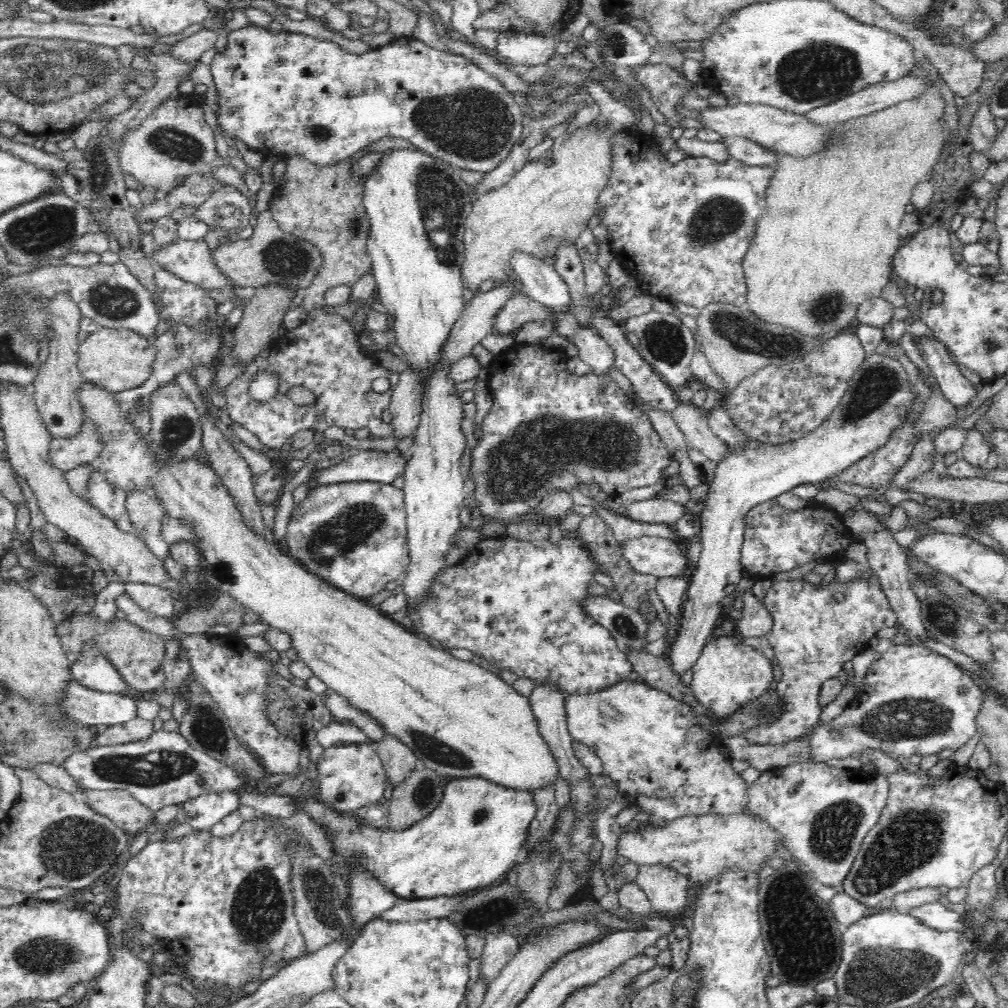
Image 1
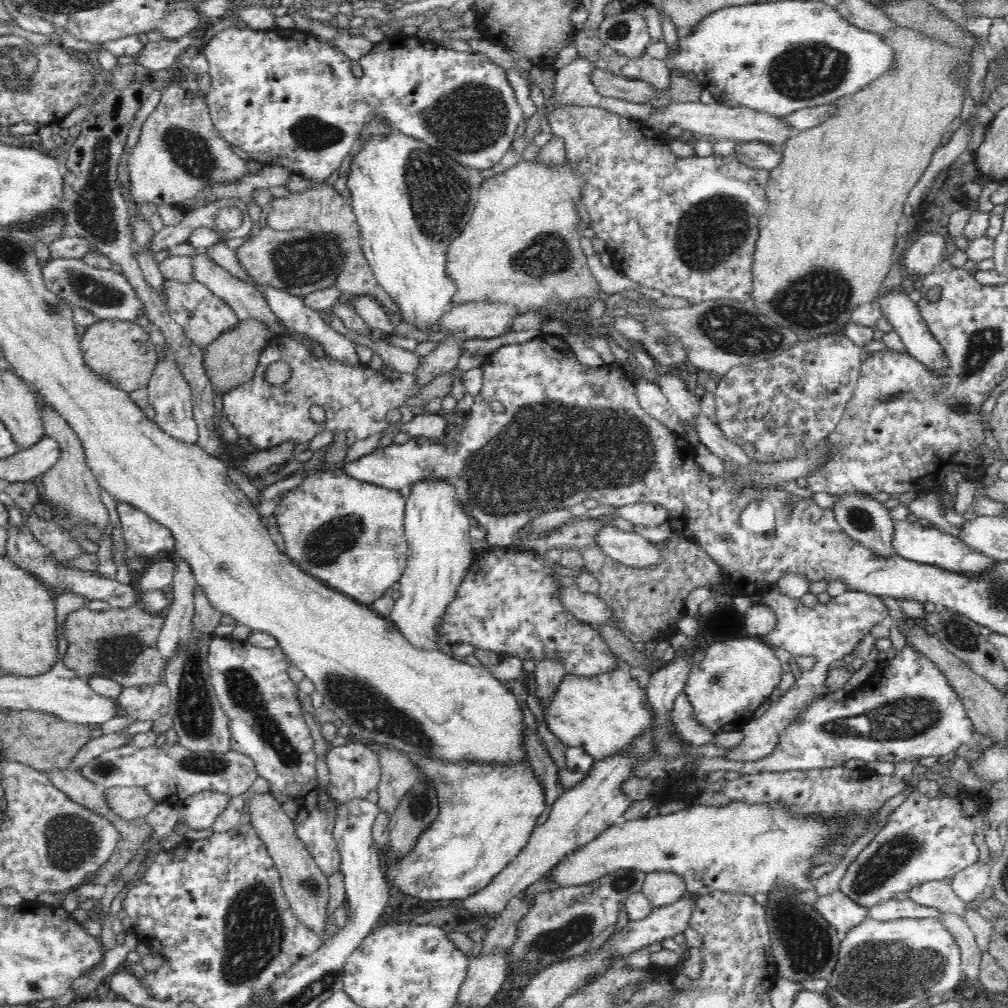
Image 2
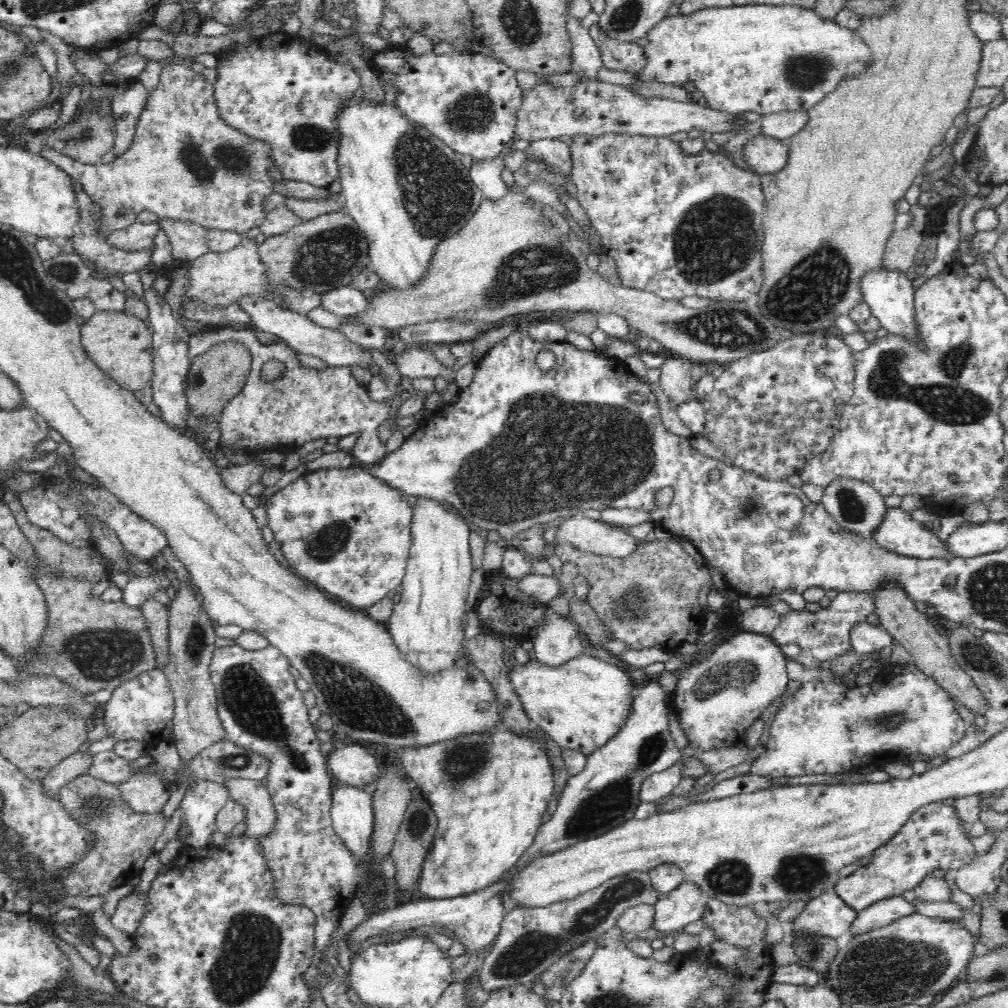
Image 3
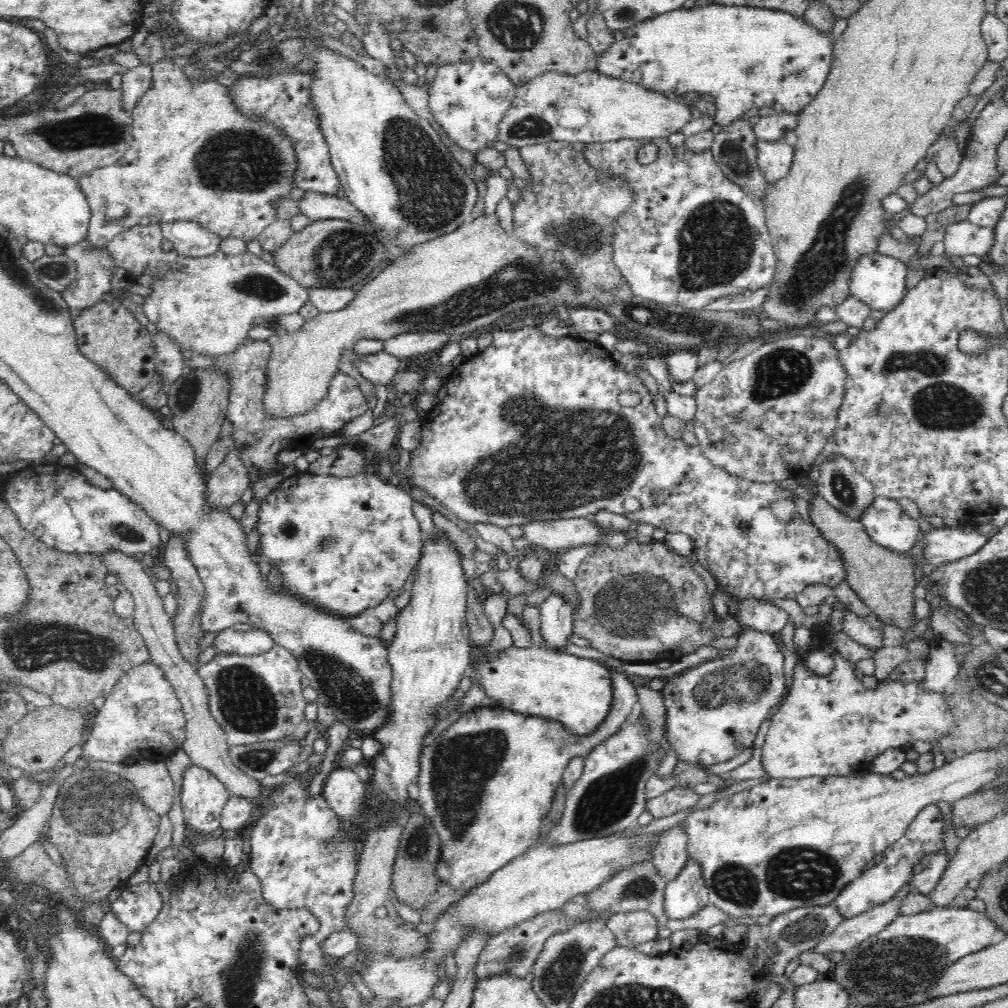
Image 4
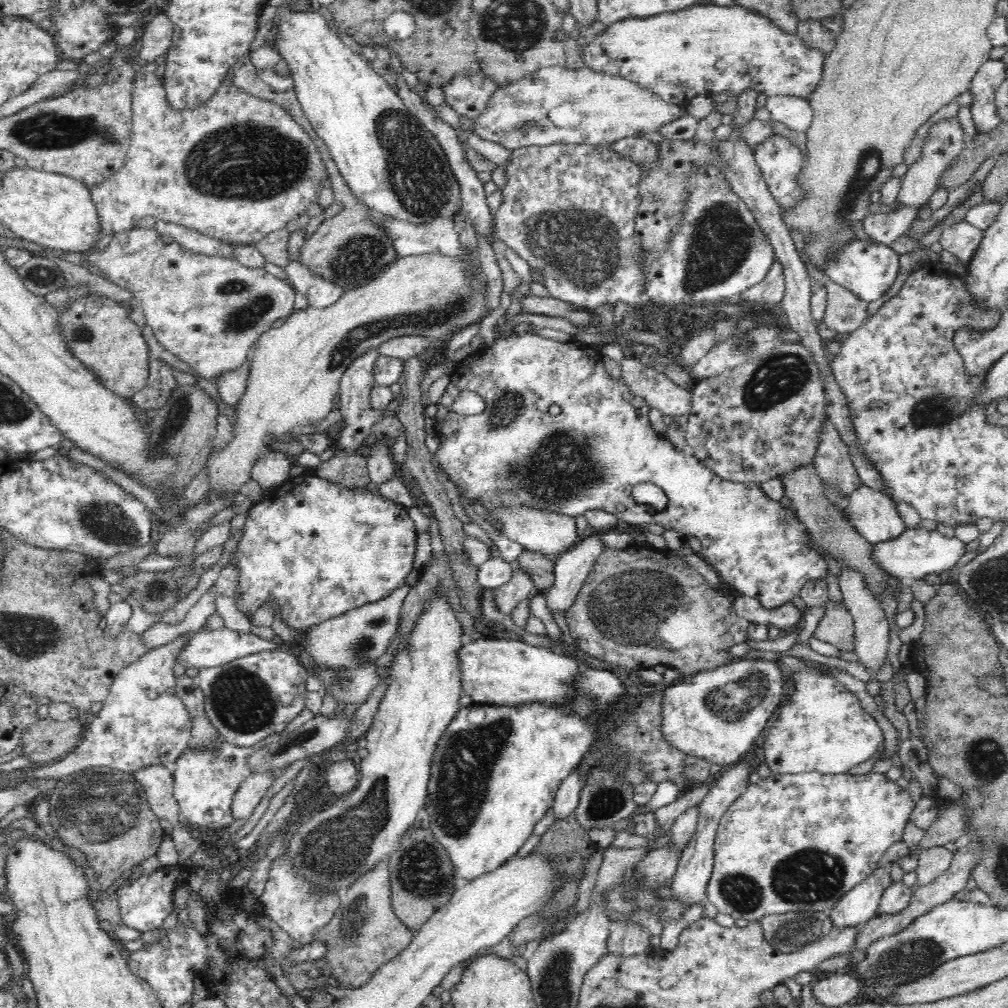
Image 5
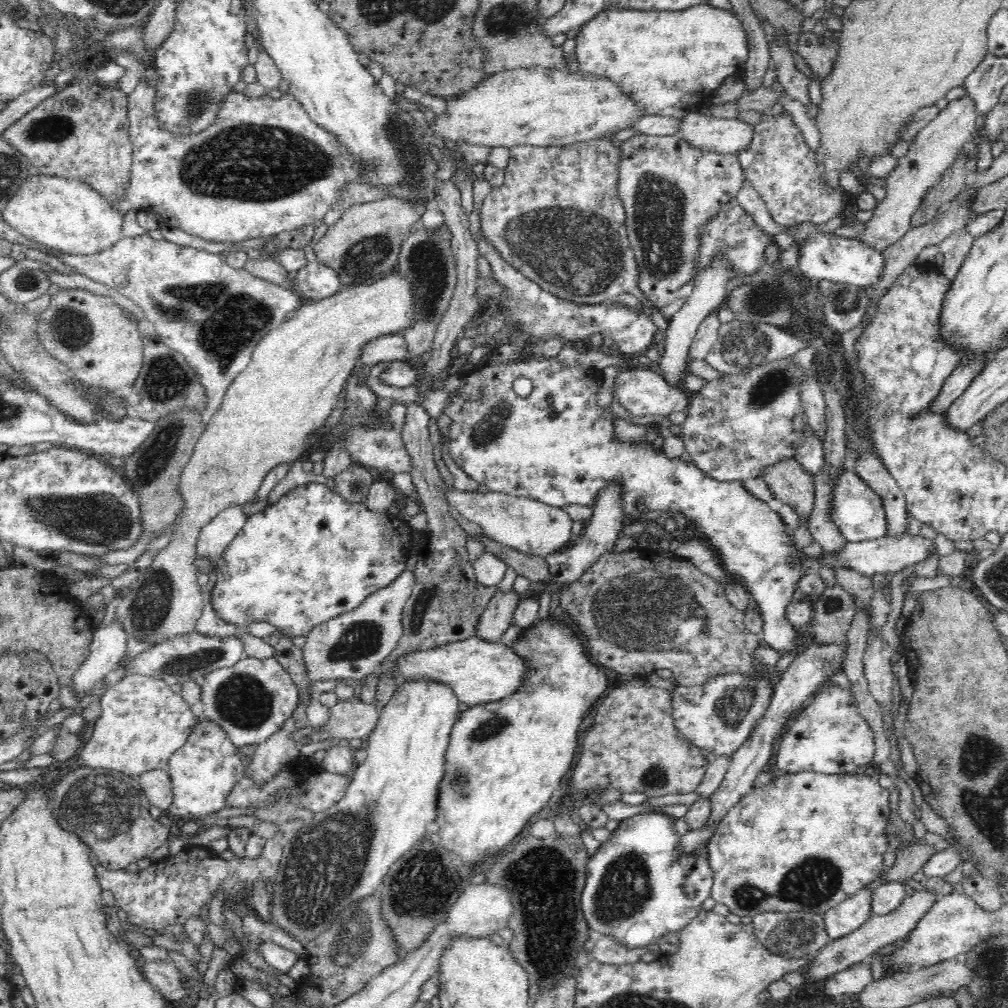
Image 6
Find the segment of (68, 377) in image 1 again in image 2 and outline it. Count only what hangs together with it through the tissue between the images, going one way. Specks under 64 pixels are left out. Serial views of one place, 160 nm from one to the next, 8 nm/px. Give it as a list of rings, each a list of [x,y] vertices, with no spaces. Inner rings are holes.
[[[44,403],[42,406],[42,416],[47,437],[56,440],[61,450],[58,464],[54,464],[46,474],[42,475],[42,484],[46,496],[50,498],[52,503],[66,507],[78,519],[94,521],[94,523],[100,523],[102,527],[108,526],[108,510],[102,503],[102,496],[100,496],[102,487],[92,473],[90,465],[86,463],[86,451],[84,451],[82,439],[72,429],[72,425],[64,419],[64,415],[60,414],[60,411],[50,403]]]

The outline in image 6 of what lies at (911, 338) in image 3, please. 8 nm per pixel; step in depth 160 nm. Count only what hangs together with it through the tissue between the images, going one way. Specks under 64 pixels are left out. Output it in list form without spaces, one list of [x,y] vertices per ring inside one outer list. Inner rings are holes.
[[[802,222],[786,231],[796,243],[800,243],[800,270],[804,281],[829,280],[831,285],[851,284],[868,293],[880,284],[886,259],[880,249],[860,239],[831,236],[810,222]]]

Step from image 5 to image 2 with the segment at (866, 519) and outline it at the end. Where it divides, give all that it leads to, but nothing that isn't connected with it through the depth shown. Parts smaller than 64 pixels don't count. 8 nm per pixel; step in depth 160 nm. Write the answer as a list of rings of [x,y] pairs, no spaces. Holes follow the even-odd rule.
[[[921,520],[916,522],[895,521],[894,548],[896,549],[896,554],[905,560],[936,566],[942,571],[956,573],[956,575],[962,575],[966,579],[972,580],[979,580],[990,575],[1000,562],[996,557],[972,549],[960,537],[936,529]]]

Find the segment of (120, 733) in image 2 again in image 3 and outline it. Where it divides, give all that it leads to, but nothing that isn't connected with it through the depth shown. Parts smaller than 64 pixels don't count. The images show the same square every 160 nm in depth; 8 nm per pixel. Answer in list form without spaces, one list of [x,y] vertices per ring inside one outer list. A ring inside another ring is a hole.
[[[86,751],[71,754],[42,778],[42,784],[48,789],[48,793],[58,796],[60,786],[81,774],[88,773],[94,756],[94,754],[88,754]]]

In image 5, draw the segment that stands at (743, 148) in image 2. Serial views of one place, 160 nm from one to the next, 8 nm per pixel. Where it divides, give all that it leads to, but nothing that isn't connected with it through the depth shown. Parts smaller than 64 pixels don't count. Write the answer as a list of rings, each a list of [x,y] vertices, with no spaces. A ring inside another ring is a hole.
[[[774,134],[755,146],[764,180],[781,209],[788,209],[801,197],[797,188],[797,172],[802,170],[803,154],[790,139]]]

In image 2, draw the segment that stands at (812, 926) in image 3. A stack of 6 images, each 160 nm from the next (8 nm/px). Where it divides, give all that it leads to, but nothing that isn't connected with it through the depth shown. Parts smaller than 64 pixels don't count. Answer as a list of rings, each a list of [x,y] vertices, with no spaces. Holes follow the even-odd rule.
[[[840,889],[818,897],[814,907],[838,929],[841,935],[860,924],[860,921],[867,917],[869,911],[868,907],[856,903]]]

